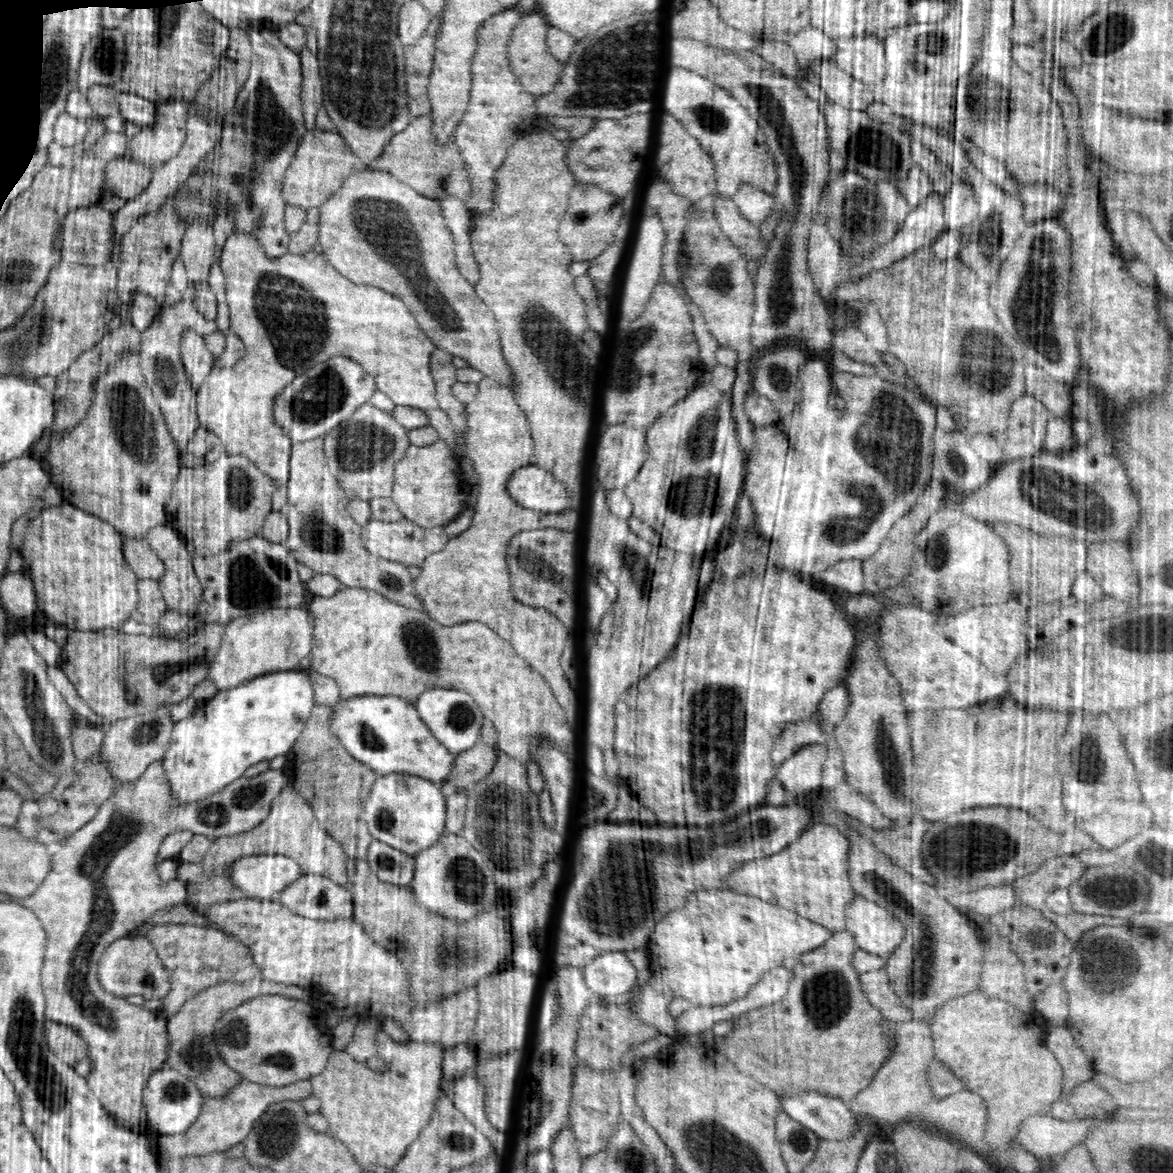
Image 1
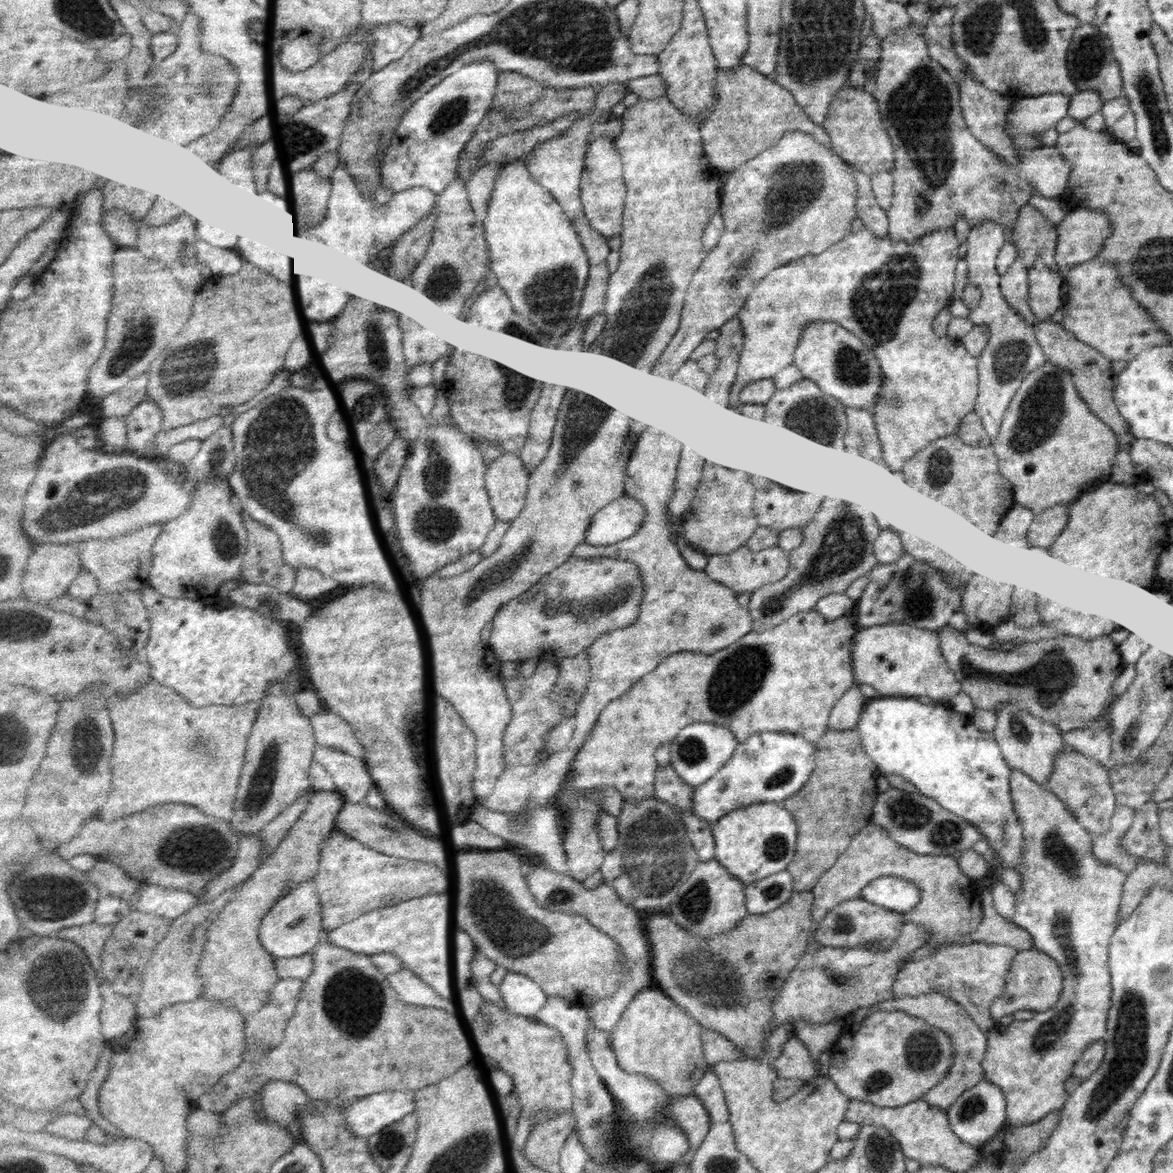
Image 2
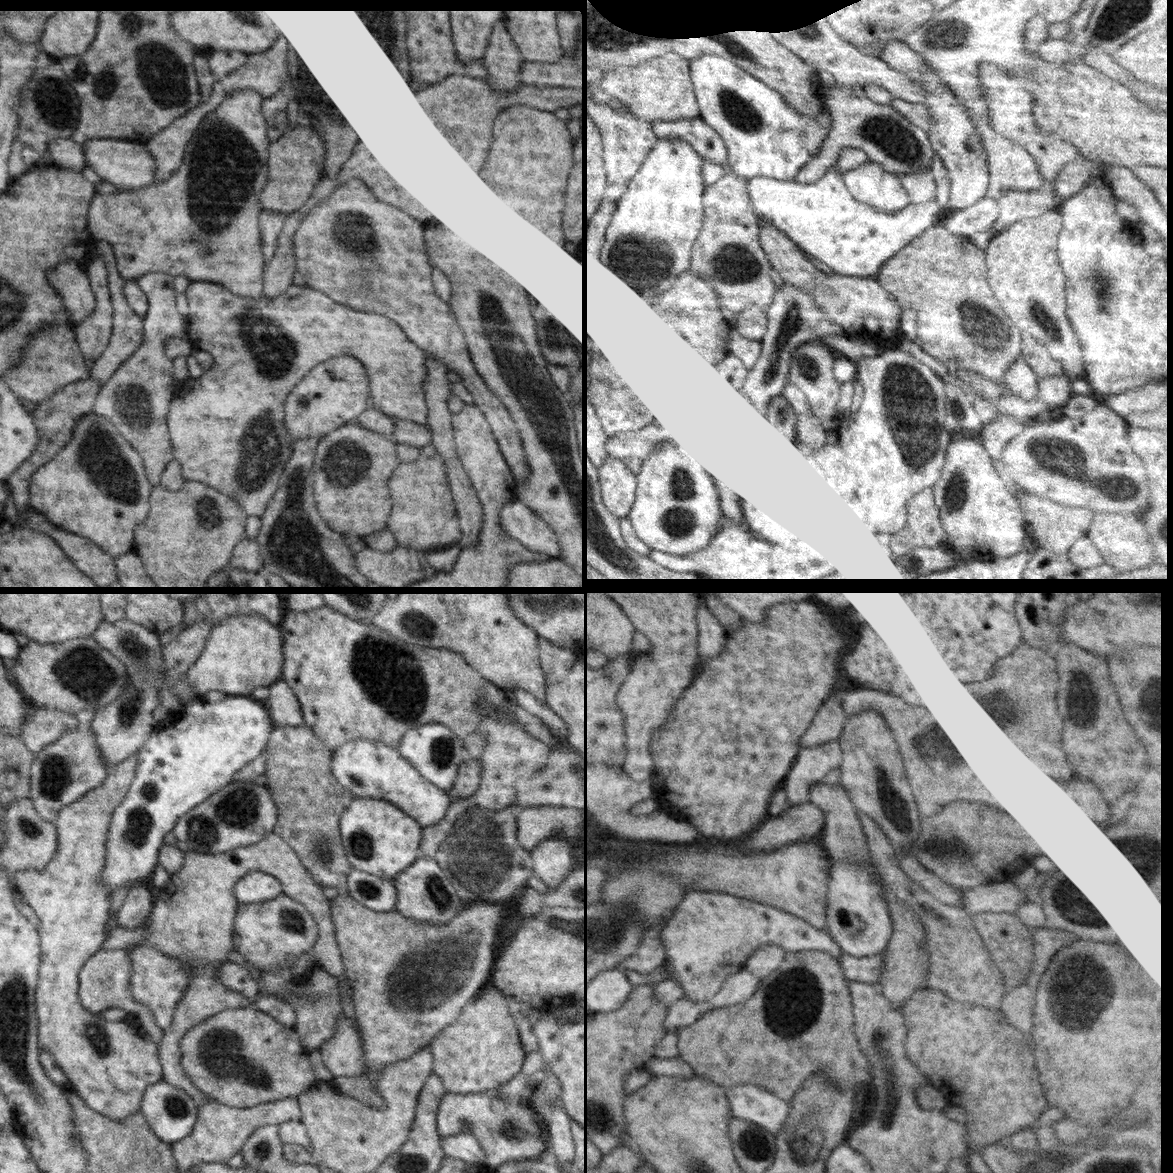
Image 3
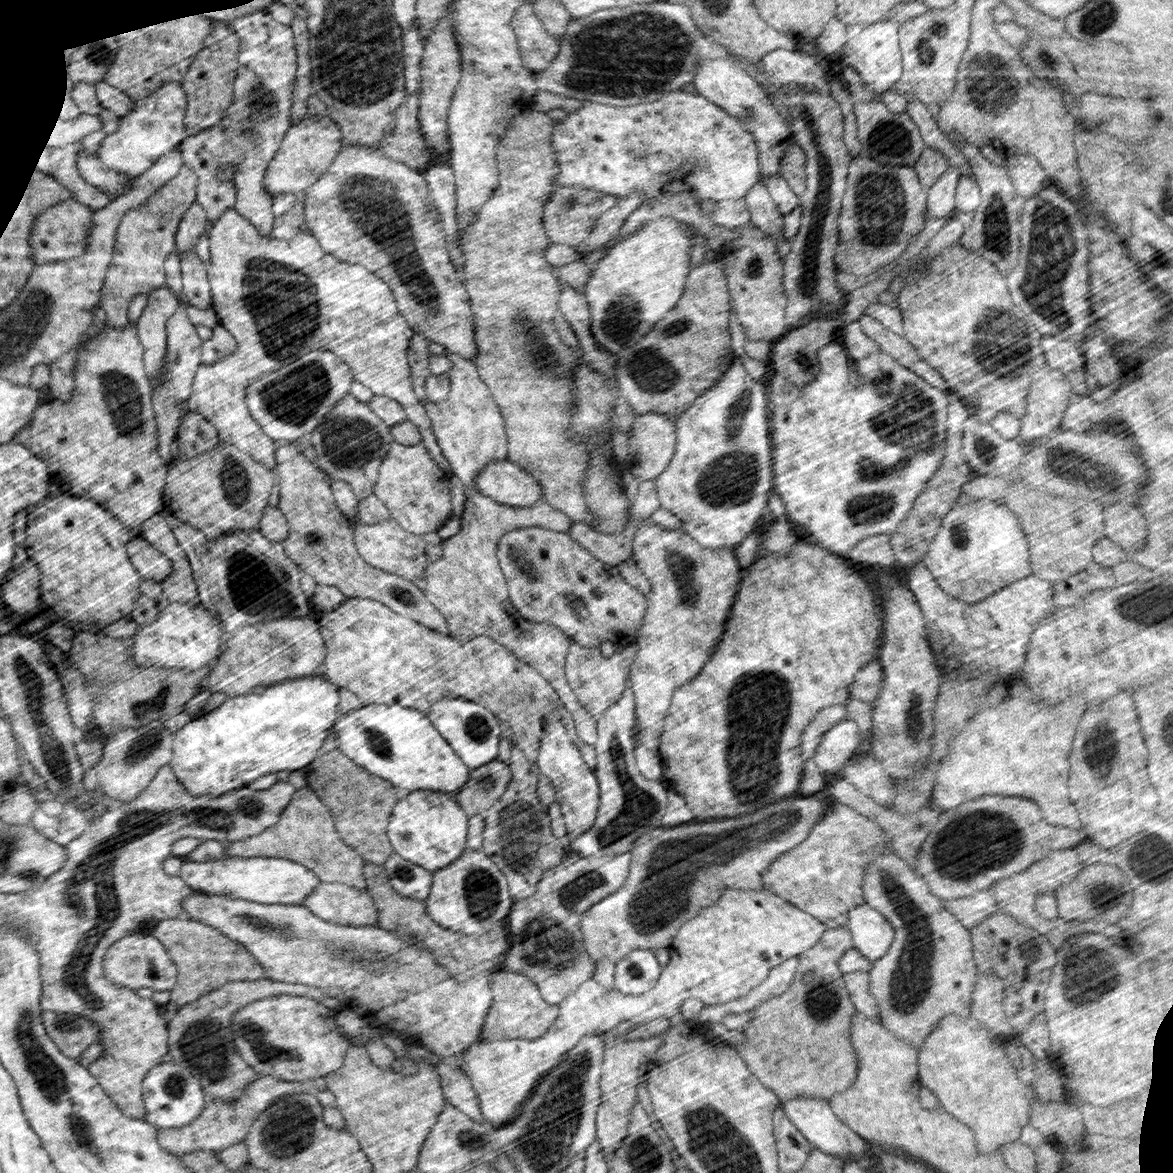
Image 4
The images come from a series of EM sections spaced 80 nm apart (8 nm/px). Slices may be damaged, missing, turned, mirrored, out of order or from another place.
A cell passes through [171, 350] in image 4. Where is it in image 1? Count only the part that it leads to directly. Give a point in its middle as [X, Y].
[195, 356]

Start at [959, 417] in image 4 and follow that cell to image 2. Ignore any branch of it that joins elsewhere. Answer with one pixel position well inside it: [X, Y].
[263, 564]

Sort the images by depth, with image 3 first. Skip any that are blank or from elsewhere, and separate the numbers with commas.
3, 2, 1, 4

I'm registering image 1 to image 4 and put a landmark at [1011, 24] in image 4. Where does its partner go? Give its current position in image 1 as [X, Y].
[1015, 44]

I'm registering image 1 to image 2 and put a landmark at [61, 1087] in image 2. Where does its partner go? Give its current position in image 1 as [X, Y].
[1102, 1065]

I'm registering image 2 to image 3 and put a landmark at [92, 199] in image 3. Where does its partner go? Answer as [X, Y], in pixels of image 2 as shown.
[1053, 156]

